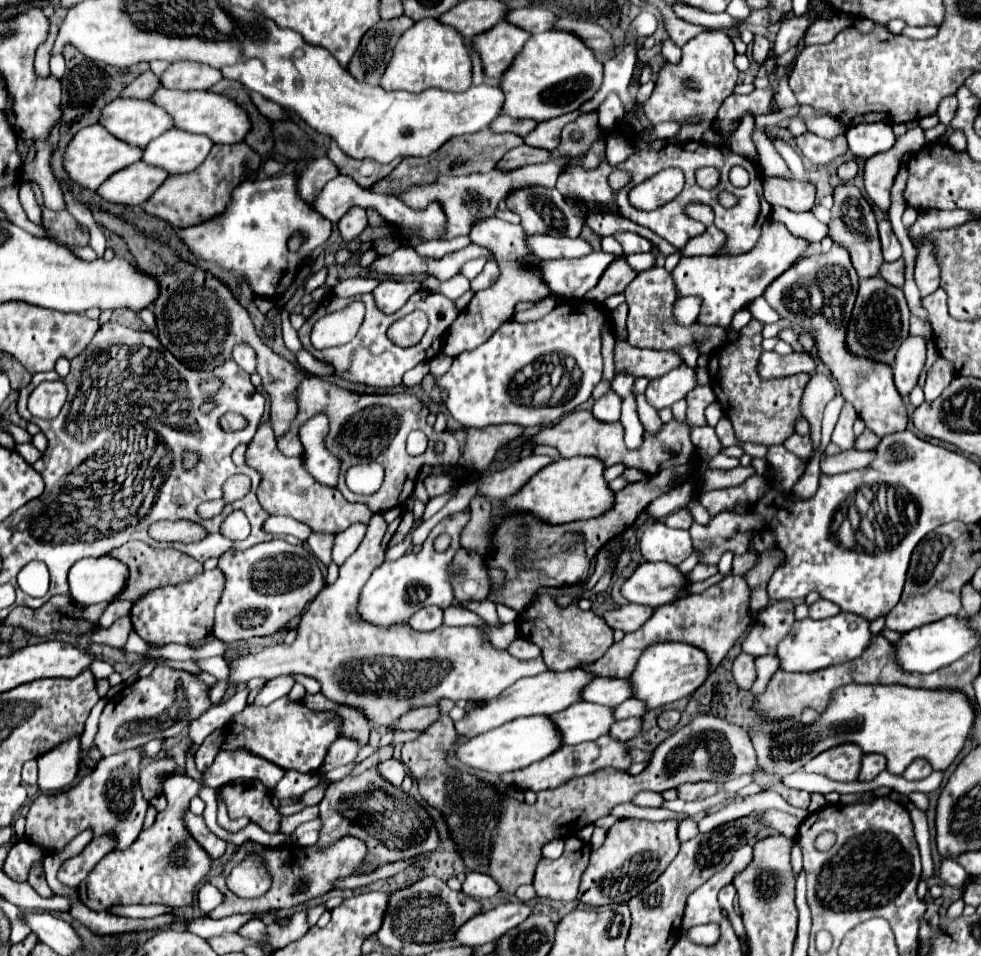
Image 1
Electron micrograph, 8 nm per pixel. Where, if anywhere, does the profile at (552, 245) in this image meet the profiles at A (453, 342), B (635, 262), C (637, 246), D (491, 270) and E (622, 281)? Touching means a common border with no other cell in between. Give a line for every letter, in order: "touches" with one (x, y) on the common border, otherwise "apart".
A: touches (529, 247)
B: apart
C: apart
D: apart
E: apart

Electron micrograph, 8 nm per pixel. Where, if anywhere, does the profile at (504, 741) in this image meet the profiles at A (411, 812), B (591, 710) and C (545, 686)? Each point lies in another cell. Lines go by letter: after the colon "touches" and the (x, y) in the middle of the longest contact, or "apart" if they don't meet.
A: apart
B: touches (557, 729)
C: touches (510, 720)

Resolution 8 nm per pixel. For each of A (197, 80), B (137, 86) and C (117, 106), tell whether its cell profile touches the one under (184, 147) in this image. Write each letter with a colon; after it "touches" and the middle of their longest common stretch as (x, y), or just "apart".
A: apart
B: apart
C: touches (158, 136)

